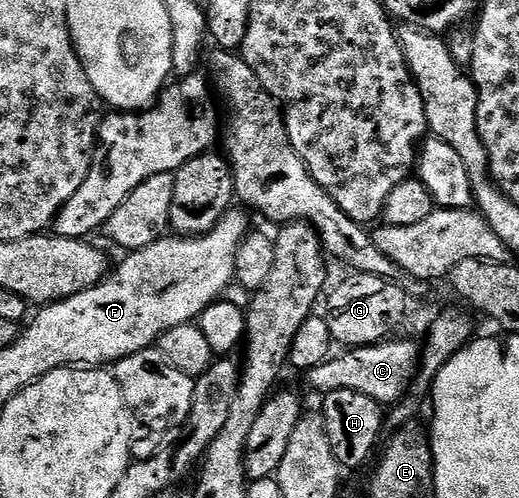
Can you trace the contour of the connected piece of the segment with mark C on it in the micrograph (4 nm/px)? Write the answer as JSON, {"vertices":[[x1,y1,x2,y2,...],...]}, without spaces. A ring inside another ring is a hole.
{"vertices":[[396,337,394,340,384,340,375,342,371,346,357,346,344,349,343,354,336,353,334,356,321,363,317,368,306,371,305,378,315,390,320,390,320,395,326,396,338,390,352,390,361,392,361,396,369,396,374,402,380,404,394,404,408,393,409,387,415,377,415,372,419,364,420,347,415,346,405,339]]}

